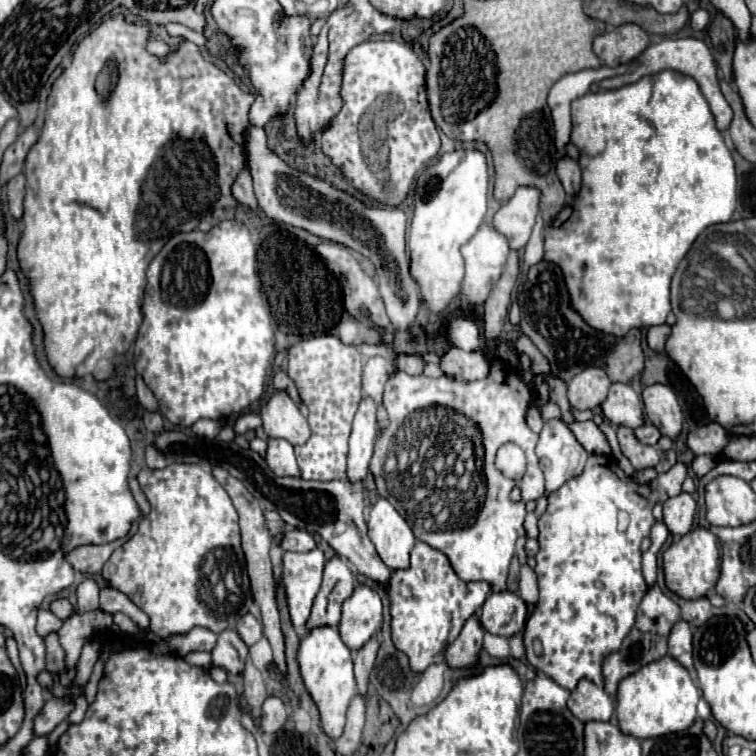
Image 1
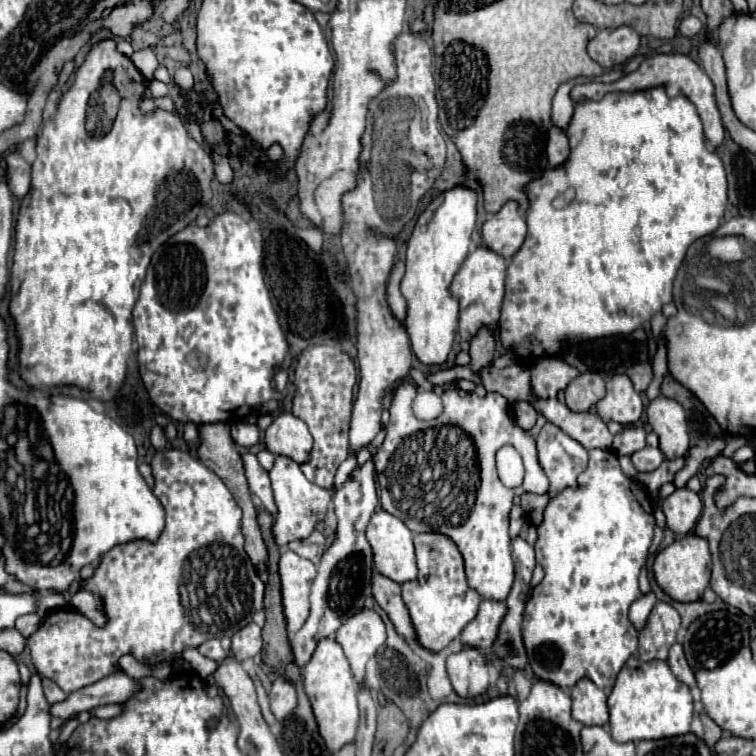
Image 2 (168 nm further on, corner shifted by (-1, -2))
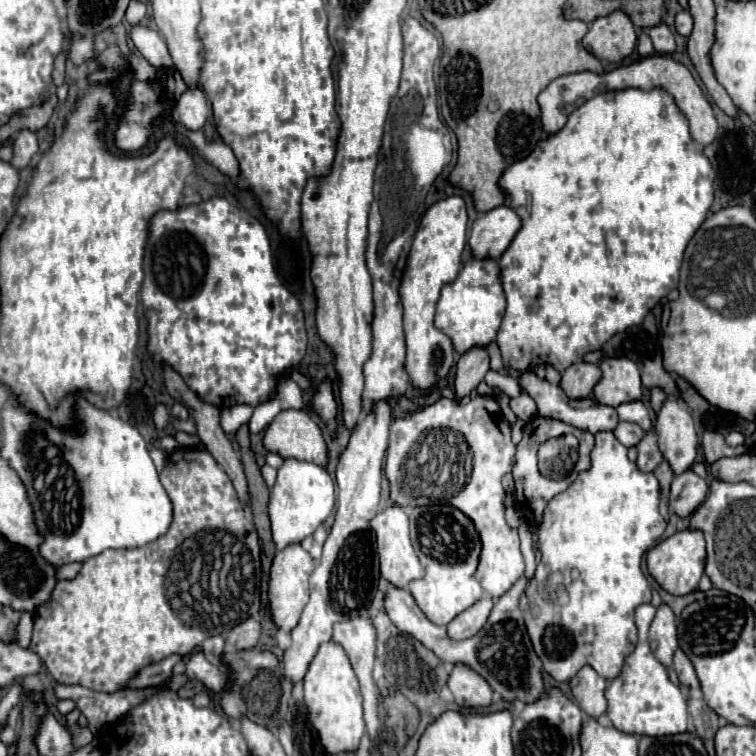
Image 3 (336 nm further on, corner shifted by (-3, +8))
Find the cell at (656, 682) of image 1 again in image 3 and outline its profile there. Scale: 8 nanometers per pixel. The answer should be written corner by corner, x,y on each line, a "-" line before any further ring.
640,604
636,608
636,628
638,628
638,644
636,650
624,660
622,672
610,682
606,688
608,700
608,718
612,720
614,728
628,734
644,734
644,736
666,736
666,734
680,734
686,730
688,722
688,704
680,688
670,680
668,670
648,646
648,628
654,620
656,608
652,604

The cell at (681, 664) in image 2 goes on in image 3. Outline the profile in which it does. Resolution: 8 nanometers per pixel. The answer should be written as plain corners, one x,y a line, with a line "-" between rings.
680,648
674,652
674,670
676,670
678,680
680,680
682,684
690,686
692,690
700,686
700,682
698,682
698,676
696,676
696,670
694,670
692,662
688,660
688,656
686,656

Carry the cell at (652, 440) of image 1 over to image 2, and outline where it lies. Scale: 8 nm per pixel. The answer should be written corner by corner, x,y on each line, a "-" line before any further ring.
636,426
636,428
626,428
614,436
612,452
624,456
642,450
644,446
646,446
646,430
642,426

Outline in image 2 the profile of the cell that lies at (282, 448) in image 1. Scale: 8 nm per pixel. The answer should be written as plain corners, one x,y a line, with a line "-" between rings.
284,456
276,458
274,468
270,470
270,480
272,480
272,490
274,490
274,502
276,502
276,508
278,508
278,512
274,516
274,526
272,526
272,532
274,532
278,548
286,546
292,540
308,538
326,516
328,504
332,500
330,490
314,486
302,474
300,466
294,460
284,458

